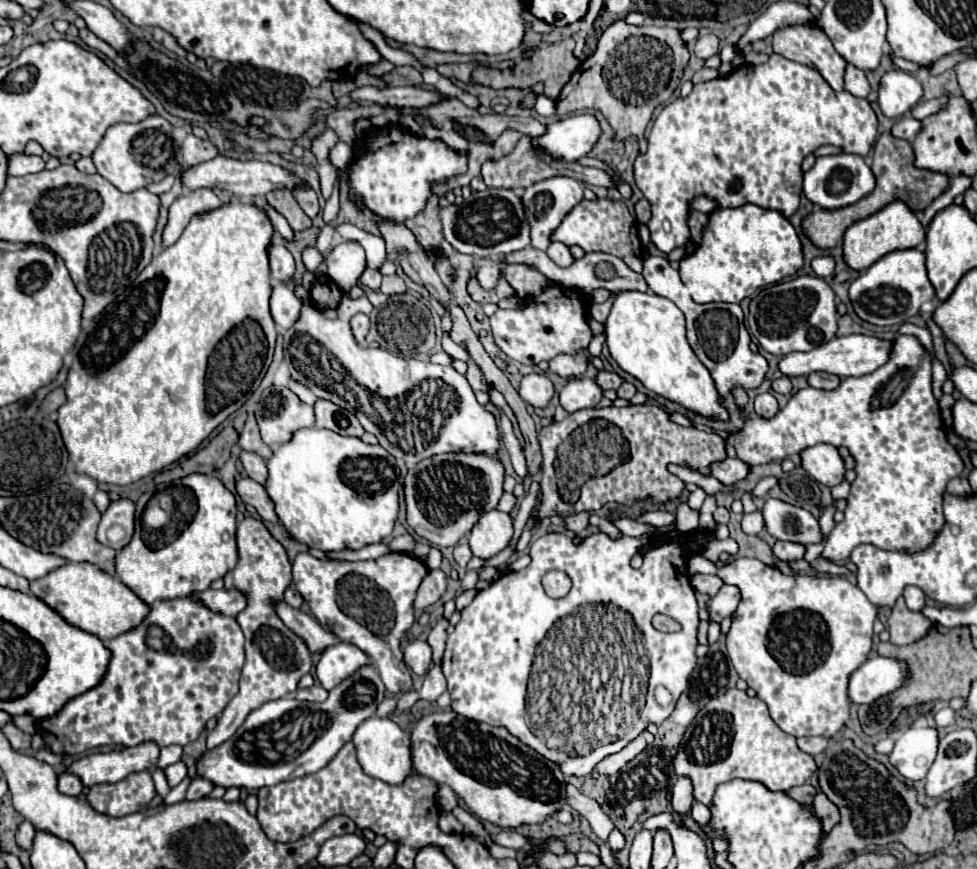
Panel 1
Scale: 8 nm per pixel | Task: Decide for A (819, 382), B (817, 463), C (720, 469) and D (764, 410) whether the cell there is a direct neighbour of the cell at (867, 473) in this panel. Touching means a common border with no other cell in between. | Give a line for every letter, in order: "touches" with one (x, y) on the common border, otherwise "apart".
A: touches (825, 389)
B: touches (818, 444)
C: touches (743, 460)
D: touches (767, 418)

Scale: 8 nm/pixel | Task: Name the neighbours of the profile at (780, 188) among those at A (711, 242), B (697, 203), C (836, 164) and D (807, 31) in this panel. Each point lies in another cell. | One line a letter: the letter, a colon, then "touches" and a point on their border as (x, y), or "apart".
A: touches (755, 204)
B: touches (703, 194)
C: touches (855, 153)
D: touches (812, 67)

